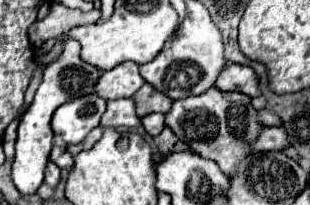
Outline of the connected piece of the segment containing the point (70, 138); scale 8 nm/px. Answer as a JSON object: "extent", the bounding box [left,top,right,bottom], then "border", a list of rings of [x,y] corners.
{"extent":[52,94,106,144],"border":[[[90,94],[86,98],[78,98],[74,102],[66,102],[54,112],[52,130],[62,136],[66,144],[80,144],[90,130],[100,124],[100,118],[106,110],[106,100],[98,94]]]}

